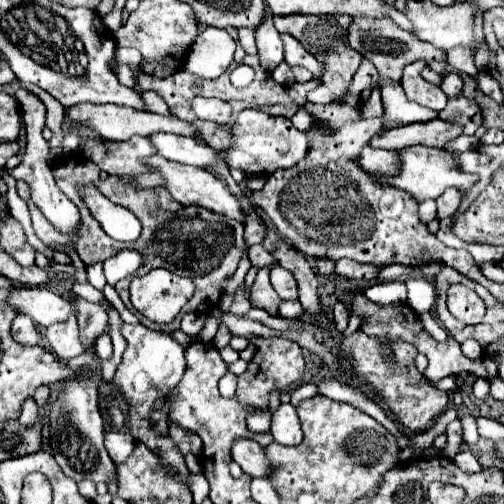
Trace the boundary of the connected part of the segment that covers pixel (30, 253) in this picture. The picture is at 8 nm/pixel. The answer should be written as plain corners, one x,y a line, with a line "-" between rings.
29,243
20,250
10,252
10,255
23,267
31,267
35,264
36,251

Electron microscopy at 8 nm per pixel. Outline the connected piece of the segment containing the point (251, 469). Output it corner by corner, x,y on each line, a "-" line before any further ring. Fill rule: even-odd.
237,439
231,445
231,459
241,465
241,469
251,477
267,477
269,463
263,447
253,439

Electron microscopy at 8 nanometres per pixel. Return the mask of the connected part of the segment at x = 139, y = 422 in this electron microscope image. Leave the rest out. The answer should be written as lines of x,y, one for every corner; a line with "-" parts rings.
141,323
135,325
123,325
121,327
123,337
127,339
127,351
123,353
123,361
117,367
115,373
115,381
119,383
125,399
129,401
129,421
127,421
127,429
129,433
135,437
135,441
145,443
151,451
155,451
159,455
159,459
163,459
163,463
167,463
167,467
171,467
171,471
179,473
179,477
187,483
187,465
183,455
177,451
175,443
169,437
161,437
159,433
155,433
151,427
153,423
147,421
147,415
153,411
153,403
159,397
167,397
167,393
171,391
171,387
175,387
185,371
185,347
181,343
177,343
171,335
161,333
161,331
153,331
147,329

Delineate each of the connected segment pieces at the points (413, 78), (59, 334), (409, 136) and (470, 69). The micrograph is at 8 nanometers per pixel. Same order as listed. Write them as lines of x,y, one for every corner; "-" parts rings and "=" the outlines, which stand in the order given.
419,59
403,69
401,87
405,89
407,99
417,101
421,106
434,111
441,111
447,105
447,95
438,86
426,81
421,76
425,61
=
75,307
67,321
53,323
51,327
47,327
47,341
55,349
55,355
65,361
85,351
85,345
81,343
81,337
79,337
79,323
77,323
=
433,119
427,123
409,123
405,127
397,127
381,135
375,135
369,139
369,145
375,149
403,149
411,145
445,147
459,135
461,127
455,127
441,119
=
453,47
447,53
449,65
459,71
459,73
467,73
467,75
477,75
477,67
473,63
473,55
475,55
475,47

